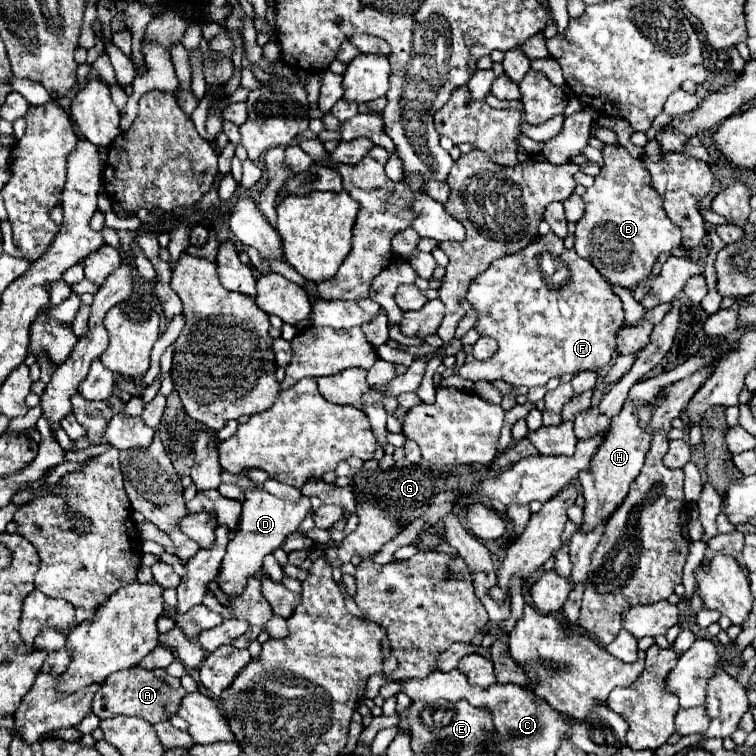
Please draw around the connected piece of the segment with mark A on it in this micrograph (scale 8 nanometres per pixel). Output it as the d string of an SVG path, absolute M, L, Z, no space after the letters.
M140 665L130 667L128 671L116 671L108 675L108 679L100 685L92 701L92 713L100 719L108 719L114 715L134 715L142 717L150 723L158 723L176 715L180 699L186 695L180 679L166 673L166 669L144 669Z

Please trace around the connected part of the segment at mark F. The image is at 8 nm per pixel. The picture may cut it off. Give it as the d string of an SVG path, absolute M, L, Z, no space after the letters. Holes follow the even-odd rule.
M548 233L536 243L530 243L524 251L514 255L504 255L490 263L490 267L480 273L468 289L466 299L478 309L478 319L474 329L480 335L494 337L498 341L498 351L483 361L474 360L456 371L462 379L504 379L510 385L546 385L552 377L562 377L564 373L578 371L600 371L612 363L616 355L616 329L624 323L622 301L612 293L606 279L596 271L592 263L582 259L574 249L568 251L560 237ZM542 253L550 253L558 265L554 275L544 275L540 269Z

